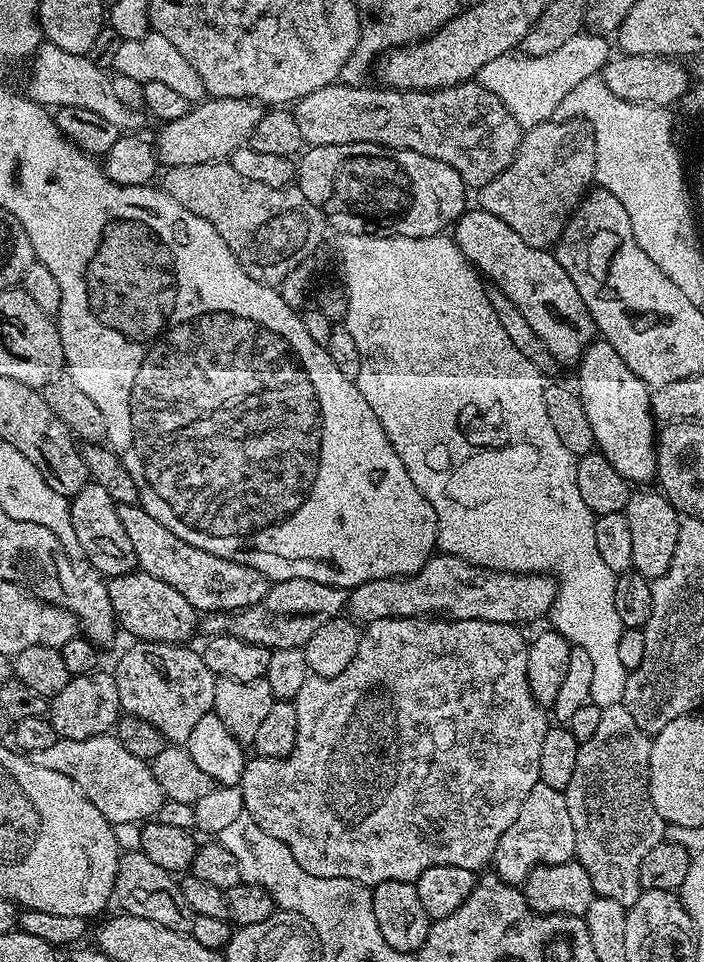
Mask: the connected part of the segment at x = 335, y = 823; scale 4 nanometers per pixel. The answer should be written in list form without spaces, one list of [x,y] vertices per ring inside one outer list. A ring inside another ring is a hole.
[[[386,618],[367,625],[363,629],[358,642],[358,654],[354,654],[354,659],[351,660],[350,666],[346,666],[346,670],[342,670],[342,674],[334,674],[334,678],[309,675],[308,680],[302,682],[302,690],[298,690],[294,701],[296,713],[298,714],[298,738],[292,753],[281,760],[256,756],[245,763],[242,770],[242,778],[238,785],[244,799],[245,813],[248,813],[263,832],[270,834],[270,838],[278,838],[278,842],[282,842],[287,846],[290,854],[294,854],[298,866],[302,866],[302,870],[306,870],[318,878],[353,880],[359,884],[375,886],[391,880],[394,882],[415,882],[422,874],[422,870],[430,870],[430,866],[462,866],[462,870],[470,870],[474,873],[487,869],[491,865],[492,855],[496,852],[496,847],[502,838],[502,834],[506,834],[506,830],[510,830],[514,818],[518,818],[518,810],[522,810],[522,802],[526,802],[526,794],[530,794],[530,790],[534,790],[534,786],[540,783],[538,757],[542,754],[542,738],[546,738],[550,727],[550,721],[548,721],[549,713],[541,708],[540,703],[534,698],[534,694],[530,694],[530,682],[526,674],[529,641],[526,636],[524,640],[524,636],[520,632],[523,631],[514,624],[482,622],[481,620],[449,620],[447,618],[417,618],[415,620],[410,618]]]

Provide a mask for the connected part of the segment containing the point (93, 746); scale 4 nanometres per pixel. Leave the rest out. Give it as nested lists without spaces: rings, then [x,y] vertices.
[[[112,734],[85,740],[58,738],[54,746],[47,750],[31,753],[30,759],[38,766],[46,766],[58,770],[58,774],[66,774],[66,778],[74,781],[82,794],[90,798],[94,806],[98,806],[100,813],[111,825],[140,822],[145,818],[155,817],[166,799],[162,786],[158,786],[158,778],[154,778],[151,763],[130,754]]]

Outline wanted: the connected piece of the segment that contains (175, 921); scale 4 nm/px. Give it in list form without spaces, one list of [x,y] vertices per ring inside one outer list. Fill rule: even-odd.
[[[141,851],[121,855],[114,882],[114,900],[120,903],[121,913],[153,920],[175,932],[188,932],[194,915],[186,898],[182,898],[179,879],[173,873],[162,870],[162,866],[150,862],[150,858]]]

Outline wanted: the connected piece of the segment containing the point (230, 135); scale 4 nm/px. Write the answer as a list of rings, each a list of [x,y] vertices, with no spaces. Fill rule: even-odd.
[[[213,96],[189,107],[186,114],[159,125],[160,133],[154,136],[154,147],[159,163],[165,169],[174,166],[202,166],[206,162],[227,161],[234,150],[245,147],[251,131],[262,118],[265,105],[259,100],[218,98]]]

